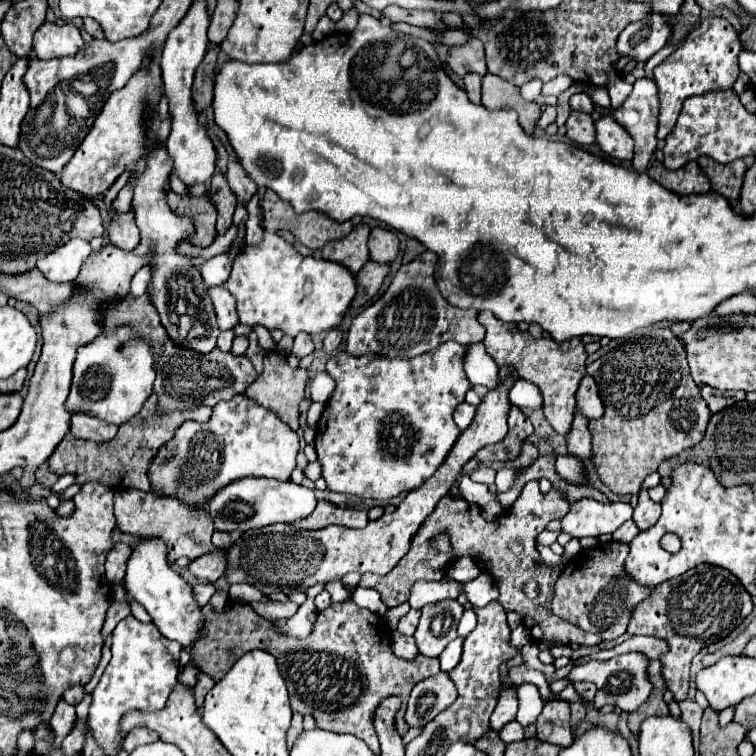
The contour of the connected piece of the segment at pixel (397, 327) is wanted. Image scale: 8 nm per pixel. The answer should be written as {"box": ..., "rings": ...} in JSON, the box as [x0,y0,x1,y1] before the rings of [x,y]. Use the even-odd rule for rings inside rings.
{"box":[346,250,486,358],"rings":[[[426,250],[424,258],[416,258],[398,270],[388,290],[352,320],[346,338],[348,354],[364,356],[372,352],[386,358],[414,358],[438,348],[448,340],[454,340],[462,346],[484,340],[486,330],[476,320],[478,312],[454,308],[440,296],[434,282],[436,262],[436,254]]]}

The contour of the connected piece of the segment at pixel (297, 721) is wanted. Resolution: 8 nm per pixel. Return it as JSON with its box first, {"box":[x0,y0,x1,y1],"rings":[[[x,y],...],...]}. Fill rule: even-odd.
{"box":[288,714,304,748],"rings":[[[294,714],[292,724],[290,724],[290,728],[288,728],[288,748],[292,748],[292,744],[296,742],[296,738],[298,738],[302,732],[304,732],[304,730],[302,730],[302,716],[300,716],[300,714]]]}

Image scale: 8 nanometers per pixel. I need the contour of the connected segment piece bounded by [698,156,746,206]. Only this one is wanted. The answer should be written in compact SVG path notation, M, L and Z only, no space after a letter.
M708 156L698 158L700 168L706 172L706 176L712 182L712 190L722 194L724 198L730 200L732 206L738 204L740 200L740 188L742 188L742 178L746 172L744 160L734 160L728 164L720 164Z

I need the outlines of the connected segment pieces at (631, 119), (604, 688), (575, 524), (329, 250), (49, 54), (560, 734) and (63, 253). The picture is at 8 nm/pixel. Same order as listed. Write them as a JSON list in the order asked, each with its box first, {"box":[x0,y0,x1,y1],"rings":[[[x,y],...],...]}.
[{"box":[614,76,660,172],"rings":[[[644,76],[634,82],[632,94],[614,110],[614,120],[622,124],[634,138],[634,170],[646,172],[652,152],[656,150],[656,132],[660,116],[658,86],[652,78]]]},{"box":[568,652,652,712],"rings":[[[640,652],[614,656],[610,660],[592,660],[584,666],[576,666],[568,674],[568,678],[572,682],[588,680],[588,682],[596,684],[596,688],[598,688],[598,692],[594,696],[596,708],[614,706],[614,708],[620,708],[622,712],[632,712],[632,710],[638,710],[648,700],[648,696],[652,694],[652,682],[648,678],[648,658]]]},{"box":[562,498,634,538],"rings":[[[592,498],[576,500],[570,506],[570,512],[562,518],[562,532],[568,532],[574,538],[600,536],[614,532],[622,522],[632,518],[634,508],[624,502],[602,504]]]},{"box":[322,224,370,274],"rings":[[[358,224],[348,236],[328,242],[328,246],[322,248],[322,258],[340,262],[352,274],[358,274],[358,270],[368,260],[368,246],[366,246],[368,236],[370,236],[370,226]]]},{"box":[34,22,86,60],"rings":[[[44,22],[36,34],[34,34],[34,54],[40,60],[52,60],[52,58],[64,58],[64,56],[72,56],[78,54],[86,48],[86,42],[82,38],[82,32],[74,26],[74,24],[52,24],[52,22]]]},{"box":[536,698,574,746],"rings":[[[552,698],[544,704],[544,710],[540,712],[536,720],[536,738],[560,746],[570,746],[574,736],[570,732],[570,702]]]},{"box":[36,238,92,282],"rings":[[[74,238],[72,242],[64,244],[60,250],[48,254],[48,258],[42,258],[36,266],[52,282],[72,282],[90,254],[92,254],[90,242],[82,238]]]}]

